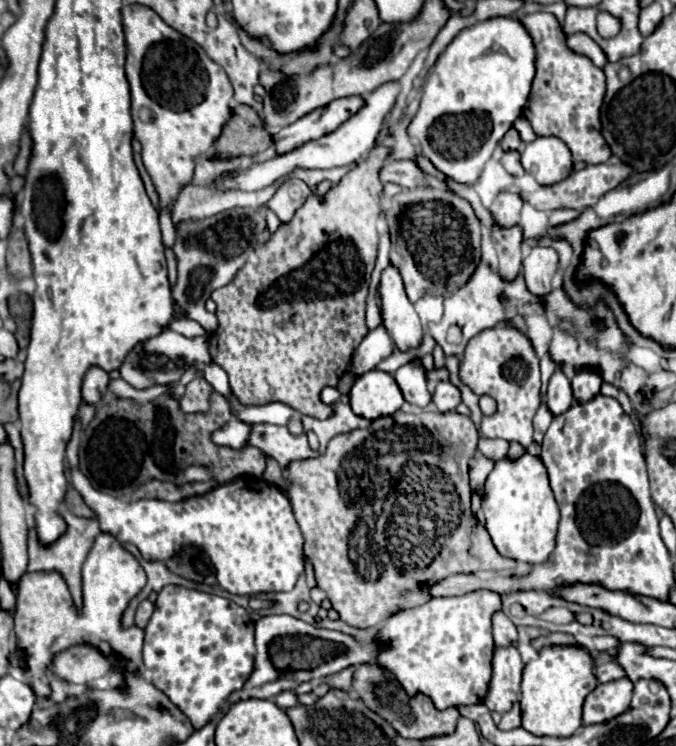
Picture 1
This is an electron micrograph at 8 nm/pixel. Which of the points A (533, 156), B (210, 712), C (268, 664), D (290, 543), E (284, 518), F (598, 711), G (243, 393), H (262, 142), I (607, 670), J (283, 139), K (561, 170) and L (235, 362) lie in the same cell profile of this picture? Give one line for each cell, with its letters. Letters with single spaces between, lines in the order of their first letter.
A K
B
C
D E
F
G L
H
I
J

